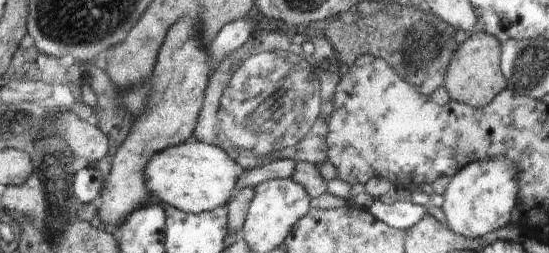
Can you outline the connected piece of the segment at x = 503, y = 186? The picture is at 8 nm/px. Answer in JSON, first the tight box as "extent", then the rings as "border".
{"extent":[442,158,519,237],"border":[[[492,158],[469,163],[450,178],[443,195],[442,211],[450,229],[465,237],[482,237],[508,225],[510,211],[519,201],[519,171],[506,158]]]}

